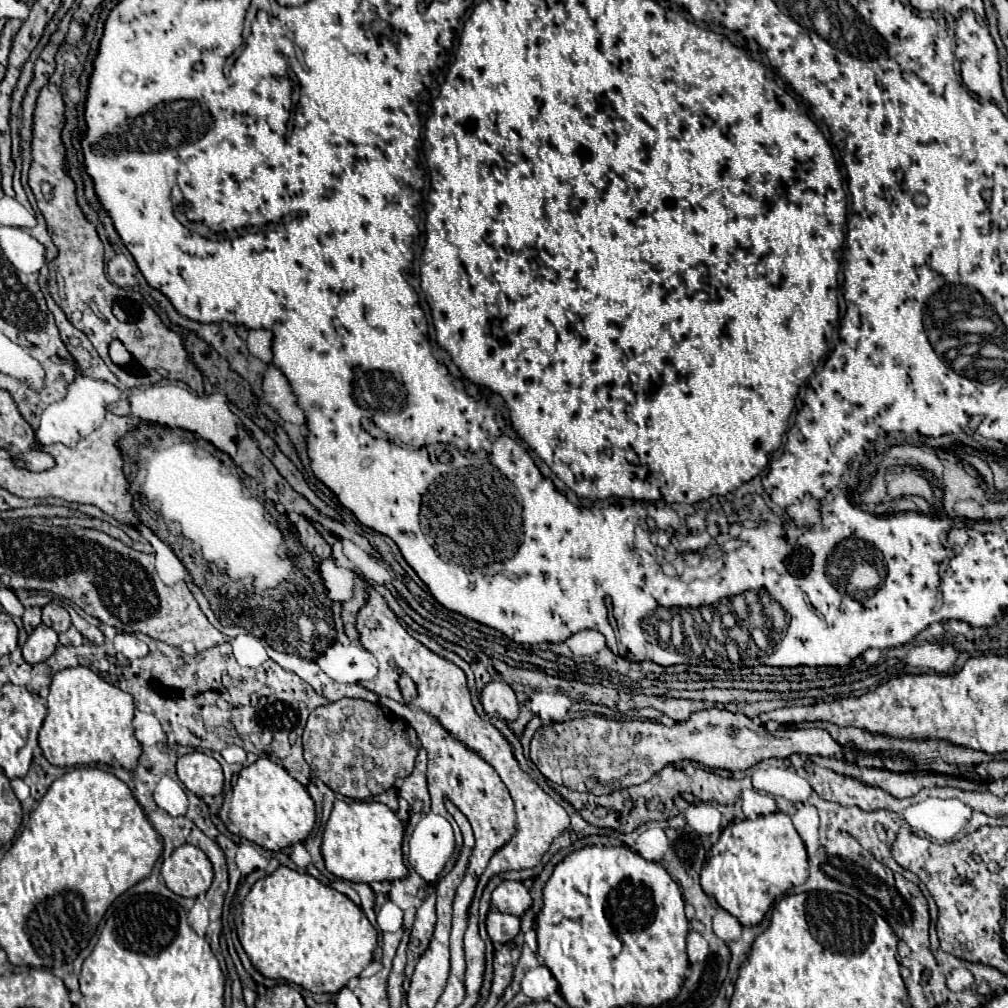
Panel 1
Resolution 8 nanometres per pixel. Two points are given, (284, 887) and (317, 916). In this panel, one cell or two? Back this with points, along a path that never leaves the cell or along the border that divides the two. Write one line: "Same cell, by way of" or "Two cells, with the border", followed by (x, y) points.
Same cell, by way of (302, 899)

